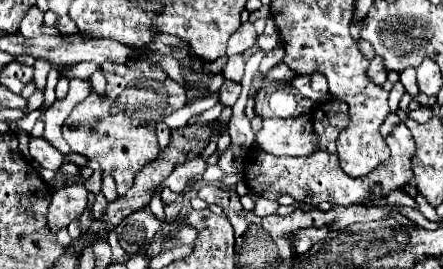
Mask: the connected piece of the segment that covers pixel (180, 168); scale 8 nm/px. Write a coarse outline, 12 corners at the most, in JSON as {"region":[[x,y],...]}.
{"region":[[200,156],[177,165],[156,188],[179,188],[205,171],[207,163]]}

